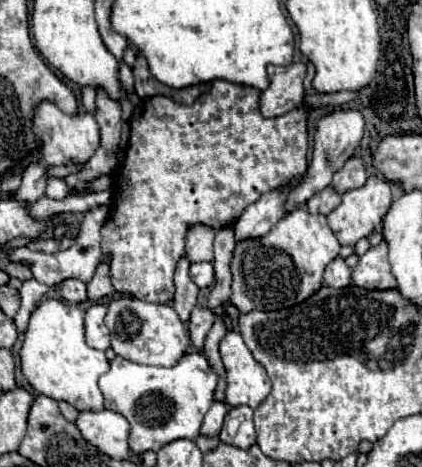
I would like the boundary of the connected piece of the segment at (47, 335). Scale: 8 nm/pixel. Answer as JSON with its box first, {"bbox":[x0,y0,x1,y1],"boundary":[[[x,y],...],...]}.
{"bbox":[20,298,110,410],"boundary":[[[54,298],[38,304],[34,308],[34,312],[30,314],[30,322],[28,322],[26,336],[24,336],[22,350],[20,350],[20,360],[22,360],[24,378],[30,382],[30,386],[38,394],[44,394],[54,400],[66,400],[76,410],[102,410],[104,408],[104,398],[98,388],[98,378],[110,366],[108,366],[104,352],[94,350],[86,344],[86,340],[84,340],[84,312],[78,306],[74,306],[66,300],[54,300]]]}

